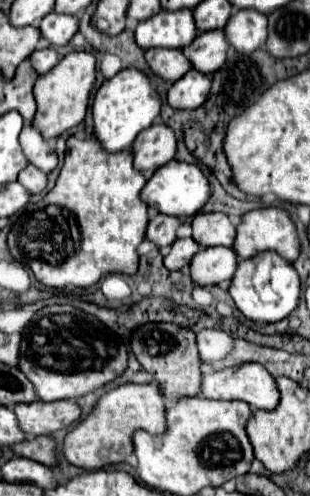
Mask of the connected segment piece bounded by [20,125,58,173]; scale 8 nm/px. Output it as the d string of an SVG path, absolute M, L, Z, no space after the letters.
M34 125L22 127L20 145L22 145L22 151L26 153L28 161L32 165L36 165L38 169L42 169L44 173L50 173L56 169L58 157L56 157L56 153L50 151L46 139L42 139L42 133L38 133L38 129L34 129Z

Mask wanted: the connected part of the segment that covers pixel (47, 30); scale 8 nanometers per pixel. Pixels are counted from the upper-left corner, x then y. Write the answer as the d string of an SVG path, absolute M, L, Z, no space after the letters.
M48 13L40 23L40 33L50 41L50 45L66 45L72 35L78 31L78 19L74 15L60 15L60 13Z

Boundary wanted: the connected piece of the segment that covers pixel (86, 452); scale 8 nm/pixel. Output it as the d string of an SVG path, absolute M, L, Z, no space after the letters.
M124 383L104 393L96 401L92 413L82 419L72 431L68 431L68 435L64 437L62 453L70 465L86 471L96 471L110 463L120 463L132 453L132 433L136 429L146 429L152 435L160 435L166 431L164 397L154 383Z

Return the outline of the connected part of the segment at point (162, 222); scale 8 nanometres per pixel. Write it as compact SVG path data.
M158 213L148 223L146 239L154 241L160 249L166 249L176 241L176 231L178 231L180 225L182 225L182 221L178 217L166 217L166 215Z

